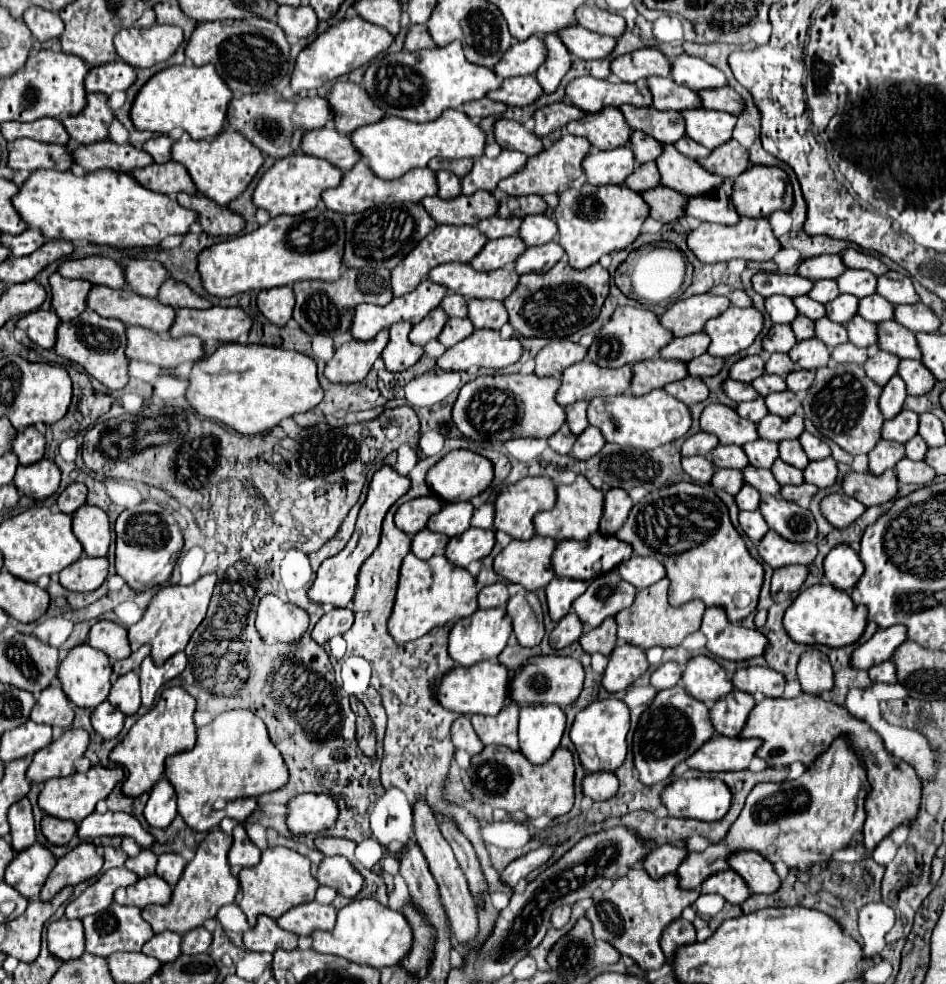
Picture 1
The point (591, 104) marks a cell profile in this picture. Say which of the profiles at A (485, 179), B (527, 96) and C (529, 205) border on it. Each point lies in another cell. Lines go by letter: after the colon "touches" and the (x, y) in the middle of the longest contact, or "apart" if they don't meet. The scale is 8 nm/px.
A: apart
B: apart
C: apart

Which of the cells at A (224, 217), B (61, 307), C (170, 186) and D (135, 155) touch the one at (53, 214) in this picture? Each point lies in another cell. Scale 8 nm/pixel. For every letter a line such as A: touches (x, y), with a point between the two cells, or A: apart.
A: touches (186, 208)
B: apart
C: touches (149, 188)
D: touches (108, 168)

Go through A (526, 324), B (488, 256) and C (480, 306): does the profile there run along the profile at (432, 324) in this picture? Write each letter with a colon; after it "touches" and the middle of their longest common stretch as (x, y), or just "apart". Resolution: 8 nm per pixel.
A: apart
B: apart
C: apart

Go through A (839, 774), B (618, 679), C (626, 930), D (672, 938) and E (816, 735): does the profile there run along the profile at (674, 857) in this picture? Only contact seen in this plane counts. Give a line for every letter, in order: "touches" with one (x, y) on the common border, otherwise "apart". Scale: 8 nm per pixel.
A: touches (681, 862)
B: apart
C: touches (656, 878)
D: apart
E: apart

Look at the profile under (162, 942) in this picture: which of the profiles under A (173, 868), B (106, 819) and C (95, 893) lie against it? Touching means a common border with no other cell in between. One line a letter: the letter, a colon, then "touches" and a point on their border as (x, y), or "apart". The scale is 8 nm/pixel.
A: apart
B: apart
C: apart

